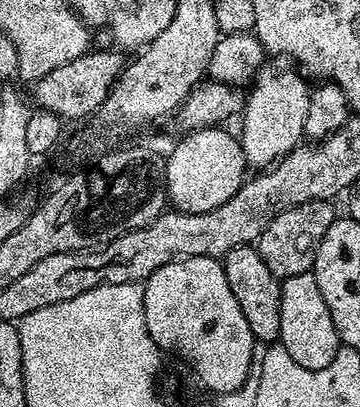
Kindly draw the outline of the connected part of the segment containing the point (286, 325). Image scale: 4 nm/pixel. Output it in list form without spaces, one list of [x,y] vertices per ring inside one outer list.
[[[311,272],[294,274],[286,278],[280,285],[280,301],[282,302],[282,330],[279,343],[306,370],[322,370],[334,362],[334,354],[342,347],[338,334],[334,330],[334,318],[330,318],[330,310],[322,298],[322,290],[318,290],[318,282]]]

